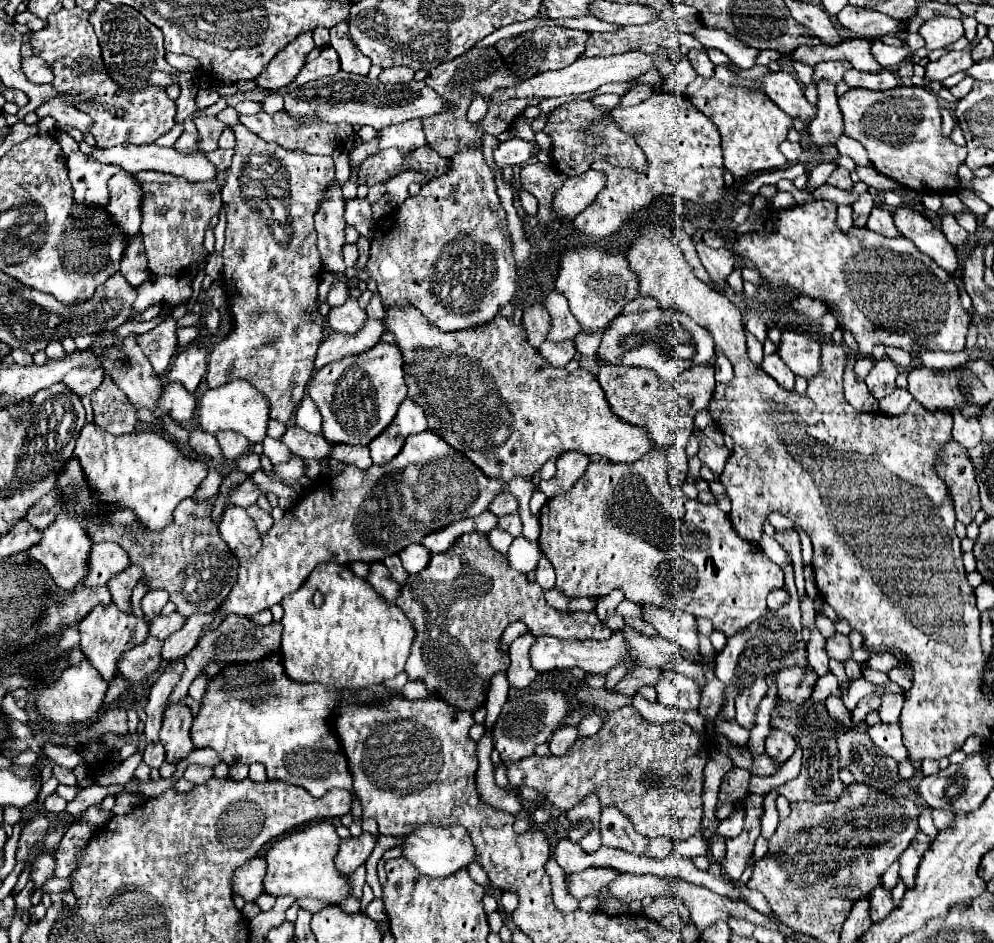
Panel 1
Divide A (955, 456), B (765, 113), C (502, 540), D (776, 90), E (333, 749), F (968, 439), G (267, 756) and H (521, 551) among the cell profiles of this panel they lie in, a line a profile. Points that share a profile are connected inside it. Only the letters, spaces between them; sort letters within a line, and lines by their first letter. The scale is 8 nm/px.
A
B
C
D
E G
F
H

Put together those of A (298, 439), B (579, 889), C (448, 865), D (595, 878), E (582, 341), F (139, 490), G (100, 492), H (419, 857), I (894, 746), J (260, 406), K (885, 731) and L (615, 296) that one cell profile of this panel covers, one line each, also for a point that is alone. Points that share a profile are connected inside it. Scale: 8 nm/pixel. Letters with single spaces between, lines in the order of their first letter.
A
B D
C H
E
F G
I K
J
L

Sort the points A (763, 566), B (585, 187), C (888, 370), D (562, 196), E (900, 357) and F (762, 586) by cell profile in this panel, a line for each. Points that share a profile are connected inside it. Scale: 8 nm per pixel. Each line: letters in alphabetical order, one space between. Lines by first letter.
A F
B D
C
E

